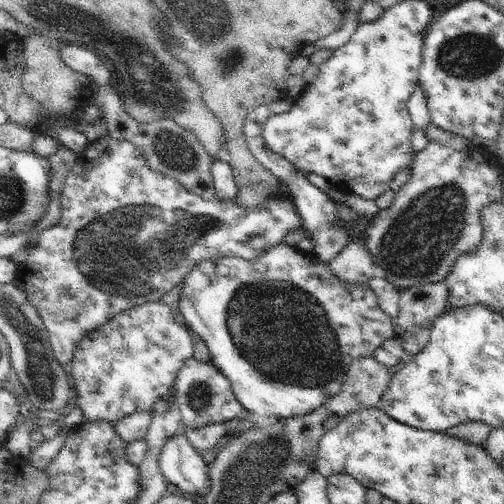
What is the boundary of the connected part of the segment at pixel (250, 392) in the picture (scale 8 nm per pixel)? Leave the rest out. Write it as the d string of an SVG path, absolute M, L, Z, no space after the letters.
M285 241L271 248L256 260L244 260L240 257L222 257L217 260L203 260L199 262L184 276L180 288L179 311L182 313L187 326L205 343L211 354L211 362L214 363L220 372L230 379L234 396L240 401L244 412L264 416L275 416L277 419L304 418L324 406L330 398L336 396L344 384L345 375L352 362L360 356L369 356L376 352L384 342L394 336L391 318L380 306L374 292L367 284L348 284L338 280L332 272L329 264L324 264L316 256L302 254L294 246L289 246Z

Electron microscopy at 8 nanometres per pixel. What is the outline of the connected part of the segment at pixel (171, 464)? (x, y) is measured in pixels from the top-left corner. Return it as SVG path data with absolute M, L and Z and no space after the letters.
M176 433L162 448L160 470L171 488L202 500L210 492L210 468L184 434Z

